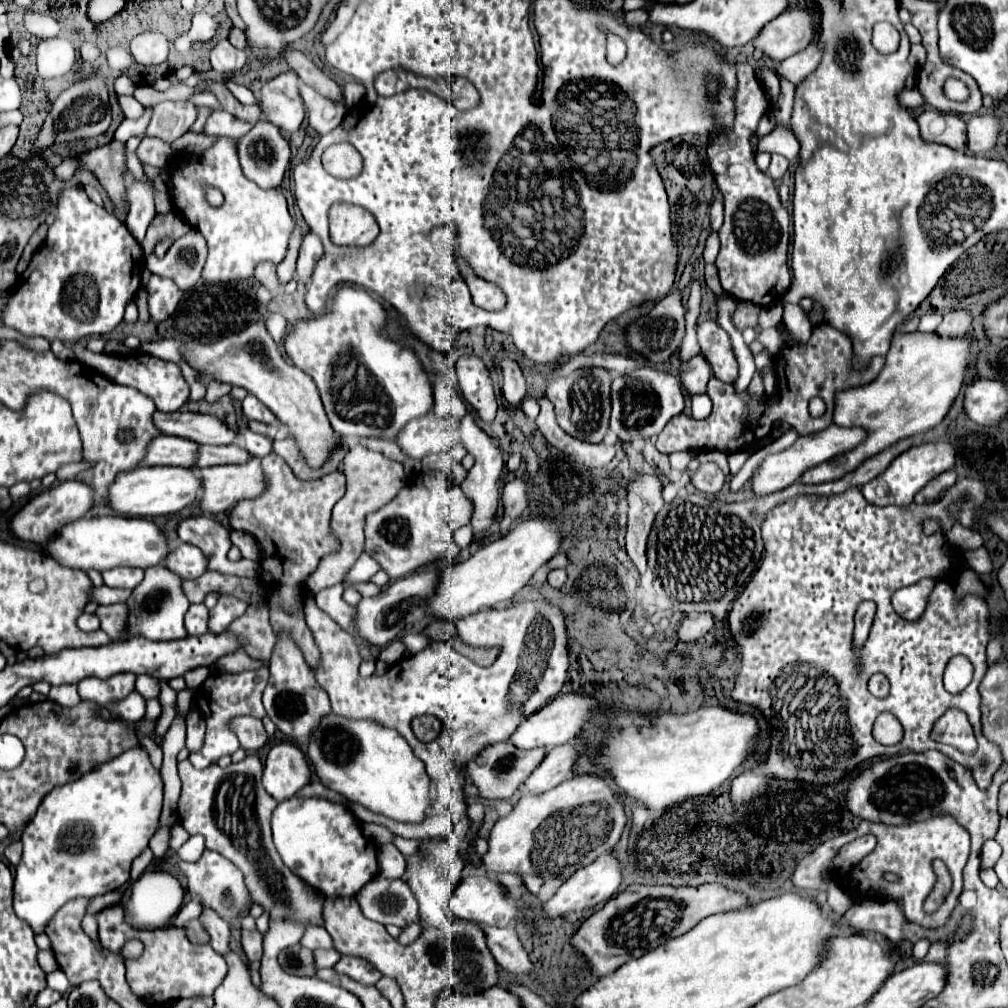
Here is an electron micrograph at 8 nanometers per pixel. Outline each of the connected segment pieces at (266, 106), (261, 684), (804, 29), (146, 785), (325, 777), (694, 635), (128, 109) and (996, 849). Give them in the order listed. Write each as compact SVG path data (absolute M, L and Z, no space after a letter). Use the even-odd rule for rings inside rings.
M288 71L268 83L260 91L260 119L270 121L280 131L296 133L304 121L304 107L298 95L298 77Z
M262 667L256 671L242 671L242 673L214 673L204 681L202 689L198 691L196 705L206 721L206 737L204 737L204 745L188 757L198 769L204 769L210 763L216 763L220 757L232 755L236 749L239 749L238 738L234 737L234 731L230 729L232 719L242 715L252 715L262 719L266 715L262 707L262 691L268 683L268 675L270 675L268 669Z
M798 7L764 25L760 35L754 39L754 45L762 49L770 59L784 61L794 53L806 49L814 41L814 37L814 9Z
M136 745L122 755L94 767L78 781L54 787L40 803L34 819L22 831L24 855L14 877L14 911L34 933L44 933L50 917L74 897L96 897L122 887L130 877L132 861L148 847L162 813L162 777L144 747Z
M330 713L312 731L308 757L320 781L346 799L396 821L418 823L426 817L430 779L422 761L398 731L384 729L374 721L350 721L350 717Z
M700 613L698 617L688 617L682 621L682 625L678 629L678 639L694 643L694 641L702 639L706 633L710 633L712 627L714 627L712 613Z
M120 95L118 101L120 101L120 107L122 107L126 119L138 119L138 117L142 117L144 107L142 107L134 97L124 97L124 95Z
M988 839L984 845L982 845L982 867L994 867L994 863L998 861L1002 849L1000 845L994 841L994 839Z

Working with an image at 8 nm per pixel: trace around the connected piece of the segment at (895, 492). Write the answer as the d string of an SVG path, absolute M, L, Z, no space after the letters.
M944 441L944 443L922 443L916 447L910 447L906 453L898 455L884 473L880 473L874 481L862 485L862 495L866 497L866 501L870 501L872 505L878 505L878 507L886 507L886 505L908 507L912 503L914 495L922 487L926 487L940 473L950 471L954 467L956 467L954 445L950 445L948 441Z

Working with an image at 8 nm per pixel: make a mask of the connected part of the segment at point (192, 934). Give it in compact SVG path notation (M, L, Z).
M200 919L188 921L188 923L184 925L184 929L186 929L186 937L190 937L190 941L210 945L210 935L208 935L208 931L204 929L204 925L200 923Z

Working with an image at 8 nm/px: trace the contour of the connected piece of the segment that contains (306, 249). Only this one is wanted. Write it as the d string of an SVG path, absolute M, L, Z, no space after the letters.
M310 231L304 235L304 241L300 247L300 257L298 257L298 277L302 277L304 285L310 283L314 265L320 257L322 257L322 241Z

